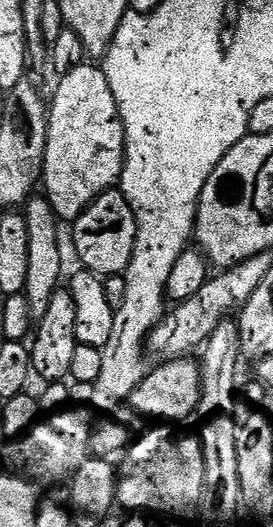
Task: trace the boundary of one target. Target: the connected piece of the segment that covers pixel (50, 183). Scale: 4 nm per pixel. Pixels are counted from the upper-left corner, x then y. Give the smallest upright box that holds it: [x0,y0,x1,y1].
[42,64,124,224]

